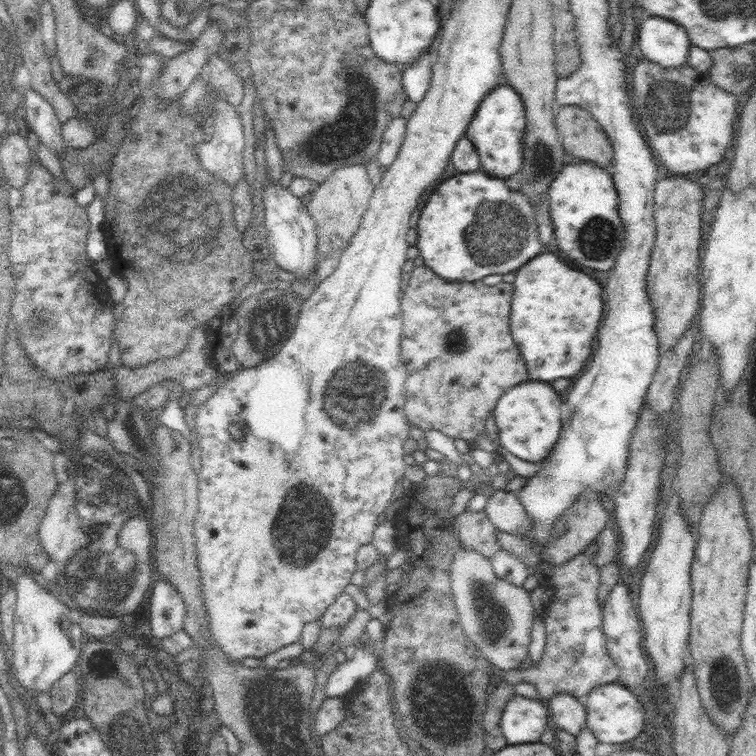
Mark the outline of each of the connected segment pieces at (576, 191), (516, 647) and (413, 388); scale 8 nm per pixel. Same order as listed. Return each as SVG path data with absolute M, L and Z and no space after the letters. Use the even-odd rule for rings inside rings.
M586 161L562 166L559 172L550 184L548 195L550 224L554 226L560 252L574 256L582 266L611 272L625 239L625 226L618 214L618 192L612 175L604 167L598 168Z
M462 547L456 552L451 568L452 598L456 602L456 617L468 642L478 646L484 658L498 669L509 671L520 668L528 657L534 606L530 593L495 575L490 559L475 550Z
M425 265L416 266L411 272L409 285L401 295L401 361L407 372L404 412L409 422L425 431L440 430L450 438L472 442L484 432L486 417L493 413L506 388L528 380L524 358L510 330L515 274L516 271L506 274L506 282L488 286L483 280L450 282Z

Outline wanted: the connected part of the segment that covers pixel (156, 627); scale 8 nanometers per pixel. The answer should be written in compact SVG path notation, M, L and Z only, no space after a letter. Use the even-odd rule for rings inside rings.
M156 578L150 594L150 625L152 635L160 641L183 630L185 607L178 589L164 578Z

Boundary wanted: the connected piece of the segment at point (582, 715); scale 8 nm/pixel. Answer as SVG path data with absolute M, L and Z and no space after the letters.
M560 693L555 694L546 705L559 728L568 731L574 737L586 727L587 710L582 698Z

